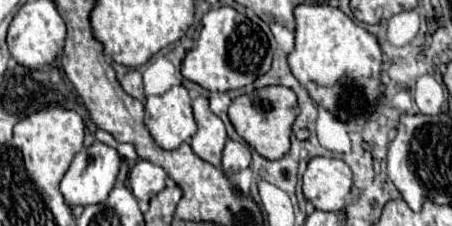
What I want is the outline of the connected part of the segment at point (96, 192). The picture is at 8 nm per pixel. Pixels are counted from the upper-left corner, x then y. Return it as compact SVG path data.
M95 141L91 147L81 149L75 155L69 171L65 173L65 177L61 181L61 193L63 193L65 203L69 207L77 207L77 205L89 207L89 205L103 203L109 197L109 191L115 185L115 179L117 179L117 173L119 173L119 165L121 165L119 153L113 147L107 147L101 141Z

